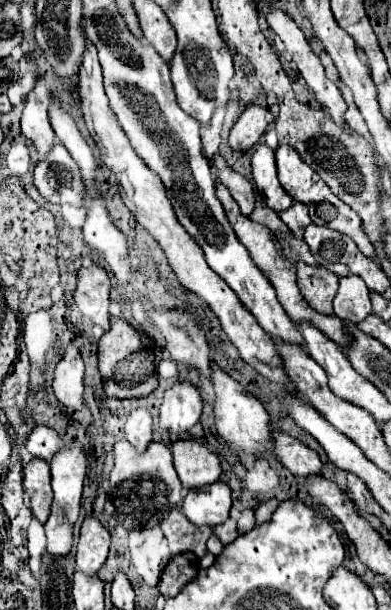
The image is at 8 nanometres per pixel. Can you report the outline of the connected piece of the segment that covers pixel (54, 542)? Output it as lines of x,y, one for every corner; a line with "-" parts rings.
51,509
51,515
45,523
45,535
47,535
47,553
51,557
63,557
71,551
73,531
67,525
67,519
63,517
61,509

